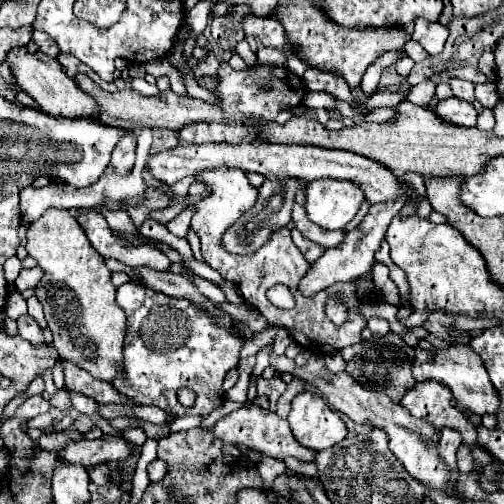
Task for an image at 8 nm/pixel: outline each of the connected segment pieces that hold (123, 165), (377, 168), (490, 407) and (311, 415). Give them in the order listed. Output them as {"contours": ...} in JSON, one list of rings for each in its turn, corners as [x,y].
{"contours":[[[[129,132],[129,138],[123,138],[113,154],[111,154],[111,166],[115,168],[117,174],[121,176],[129,176],[131,168],[135,164],[135,148],[137,148],[137,136],[133,132]]],[[[179,144],[173,150],[157,152],[149,158],[147,170],[151,176],[167,186],[175,184],[177,180],[185,176],[193,176],[209,166],[233,166],[243,172],[259,172],[269,180],[281,180],[281,178],[297,178],[301,182],[313,182],[319,178],[335,178],[335,180],[349,180],[357,188],[363,190],[365,198],[371,204],[377,202],[389,202],[401,194],[401,188],[397,184],[397,178],[385,170],[379,162],[369,162],[369,158],[361,158],[357,154],[349,154],[345,150],[325,150],[317,146],[285,146],[285,144]]],[[[455,344],[455,346],[445,346],[445,348],[435,346],[435,352],[415,346],[413,350],[415,350],[415,360],[413,360],[413,378],[415,380],[437,380],[437,382],[449,386],[453,396],[459,400],[459,404],[467,406],[469,410],[473,410],[479,416],[483,416],[487,412],[489,414],[497,412],[499,394],[497,394],[497,390],[493,390],[487,370],[485,370],[481,358],[477,358],[477,354],[471,350],[471,346],[467,346],[467,344]]],[[[301,392],[291,400],[287,420],[297,442],[315,452],[331,448],[347,436],[345,422],[339,414],[313,392]]]]}

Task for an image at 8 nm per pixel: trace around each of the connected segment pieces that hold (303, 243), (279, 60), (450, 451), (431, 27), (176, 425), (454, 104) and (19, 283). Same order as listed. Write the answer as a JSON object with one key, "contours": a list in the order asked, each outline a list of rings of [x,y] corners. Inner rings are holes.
{"contours":[[[[295,228],[291,230],[291,238],[293,238],[295,246],[303,252],[305,260],[307,260],[307,262],[311,262],[311,264],[313,264],[313,262],[323,254],[323,252],[325,252],[325,250],[323,250],[323,246],[317,246],[315,242],[309,242],[309,240],[307,240],[307,238],[303,238],[303,234],[301,234],[299,230],[295,230]]],[[[259,48],[257,60],[259,60],[259,64],[265,64],[265,66],[285,66],[285,54],[281,54],[281,50]]],[[[441,428],[441,440],[439,440],[439,448],[437,452],[441,454],[443,462],[449,464],[449,468],[453,470],[453,474],[457,476],[457,446],[461,444],[461,434],[455,428]]],[[[419,18],[415,22],[415,30],[411,36],[415,42],[419,42],[427,54],[439,54],[445,46],[447,40],[447,28],[441,26],[439,22],[425,22],[423,18]]],[[[187,415],[176,418],[170,425],[170,432],[179,432],[193,427],[200,427],[200,423],[204,418],[202,416]]],[[[447,98],[443,102],[439,102],[433,112],[437,114],[437,118],[441,118],[447,124],[453,126],[463,126],[463,128],[471,128],[477,122],[477,112],[473,108],[471,102],[459,100],[459,98]]],[[[31,268],[31,270],[21,270],[21,274],[17,276],[17,280],[15,280],[15,288],[19,290],[19,292],[25,292],[25,290],[29,290],[29,288],[33,288],[39,280],[41,280],[41,276],[43,276],[43,272],[39,270],[39,268]]]]}

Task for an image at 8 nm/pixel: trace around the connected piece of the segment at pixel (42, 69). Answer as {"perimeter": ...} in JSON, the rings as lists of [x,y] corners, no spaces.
{"perimeter":[[[25,46],[21,48],[11,48],[5,56],[5,62],[9,64],[17,86],[27,92],[39,106],[41,110],[53,114],[53,116],[65,116],[65,118],[77,118],[77,116],[91,116],[93,112],[93,100],[89,98],[89,94],[81,94],[81,90],[77,90],[77,84],[73,82],[73,78],[69,78],[59,62],[43,52],[37,54],[29,54]]]}

